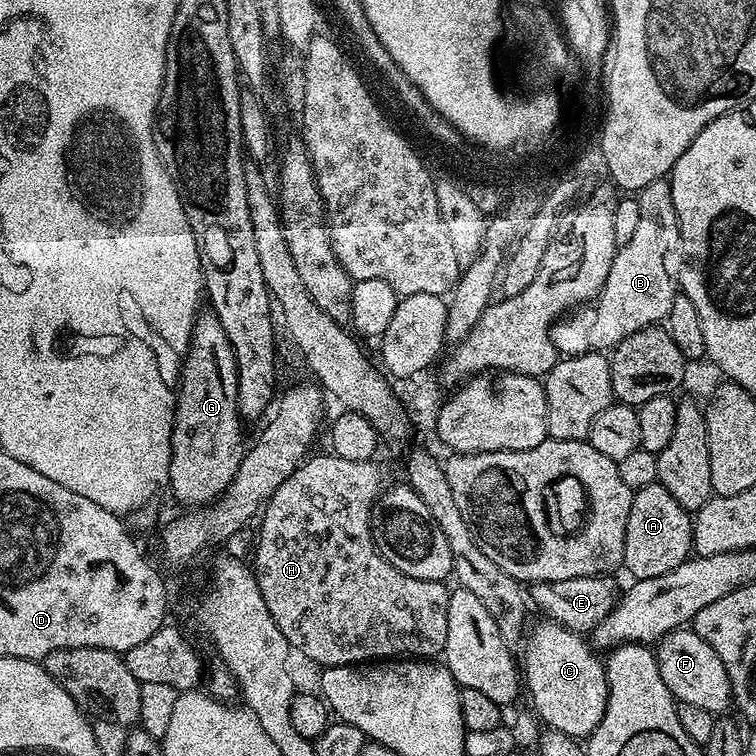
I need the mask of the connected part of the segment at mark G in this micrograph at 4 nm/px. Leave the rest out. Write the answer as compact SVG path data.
M204 310L199 313L192 327L192 337L188 343L188 353L184 355L184 363L180 365L180 379L178 387L175 389L176 394L176 413L172 419L172 453L170 454L170 470L168 471L167 487L172 488L172 496L180 504L185 504L185 509L199 510L205 506L211 505L228 489L234 474L238 474L238 466L242 462L246 451L246 440L240 433L242 421L240 411L238 410L238 366L234 362L234 350L230 346L230 338L226 338L226 330L222 330L222 322L218 322L215 312Z

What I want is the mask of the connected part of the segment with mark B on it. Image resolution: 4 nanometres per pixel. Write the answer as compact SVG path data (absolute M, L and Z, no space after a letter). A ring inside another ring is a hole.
M667 179L650 182L638 193L640 201L640 217L638 227L634 229L634 238L616 249L614 266L610 266L610 274L606 274L606 282L600 295L596 297L594 306L580 306L571 314L565 315L552 326L552 341L561 357L581 356L593 350L611 350L621 344L627 336L652 324L667 321L670 302L678 294L678 284L674 272L668 269L668 255L680 247L680 223L674 210L672 185Z

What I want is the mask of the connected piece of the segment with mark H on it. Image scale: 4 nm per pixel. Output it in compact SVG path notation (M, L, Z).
M331 454L325 456L309 455L299 468L274 490L274 494L262 509L259 517L260 537L256 540L256 564L254 571L258 590L262 590L262 598L270 610L270 618L278 622L278 630L288 639L289 649L301 652L308 660L320 664L324 668L337 668L347 664L361 662L380 662L385 658L436 658L441 655L446 646L446 614L448 613L448 598L450 588L447 583L439 580L415 580L402 570L390 566L382 554L378 554L376 543L372 541L372 510L382 491L380 485L380 468L372 460L350 462L347 458L338 458Z

